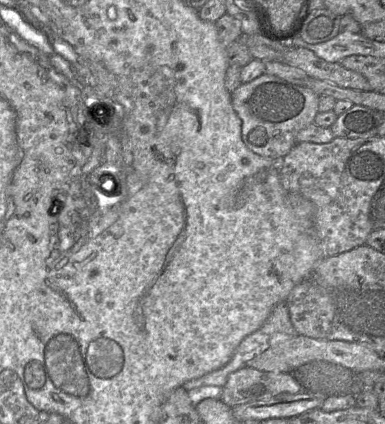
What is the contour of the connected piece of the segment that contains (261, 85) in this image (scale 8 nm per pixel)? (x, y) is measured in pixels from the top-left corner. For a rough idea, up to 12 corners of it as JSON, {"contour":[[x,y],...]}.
{"contour":[[266,73],[231,103],[254,153],[282,159],[319,96]]}

